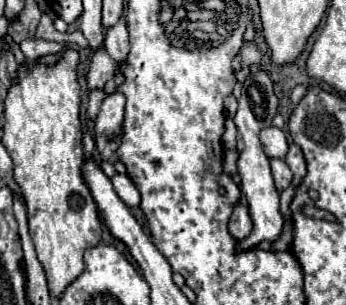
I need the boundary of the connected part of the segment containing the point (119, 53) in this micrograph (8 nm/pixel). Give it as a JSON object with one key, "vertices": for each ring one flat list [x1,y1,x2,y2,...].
{"vertices":[[121,18,113,28,107,30,105,50,117,62,117,68,123,70,125,62,127,62,127,54,129,54,129,34,127,34,127,26,125,26,125,18]]}

